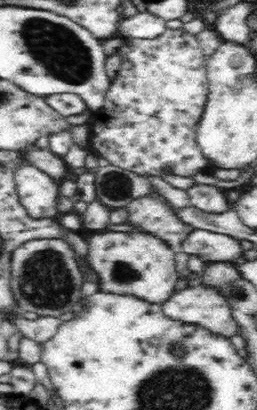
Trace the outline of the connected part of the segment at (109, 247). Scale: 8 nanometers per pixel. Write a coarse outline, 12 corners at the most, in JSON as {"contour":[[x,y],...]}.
{"contour":[[143,230],[96,231],[102,291],[159,304],[175,292],[176,248]]}

